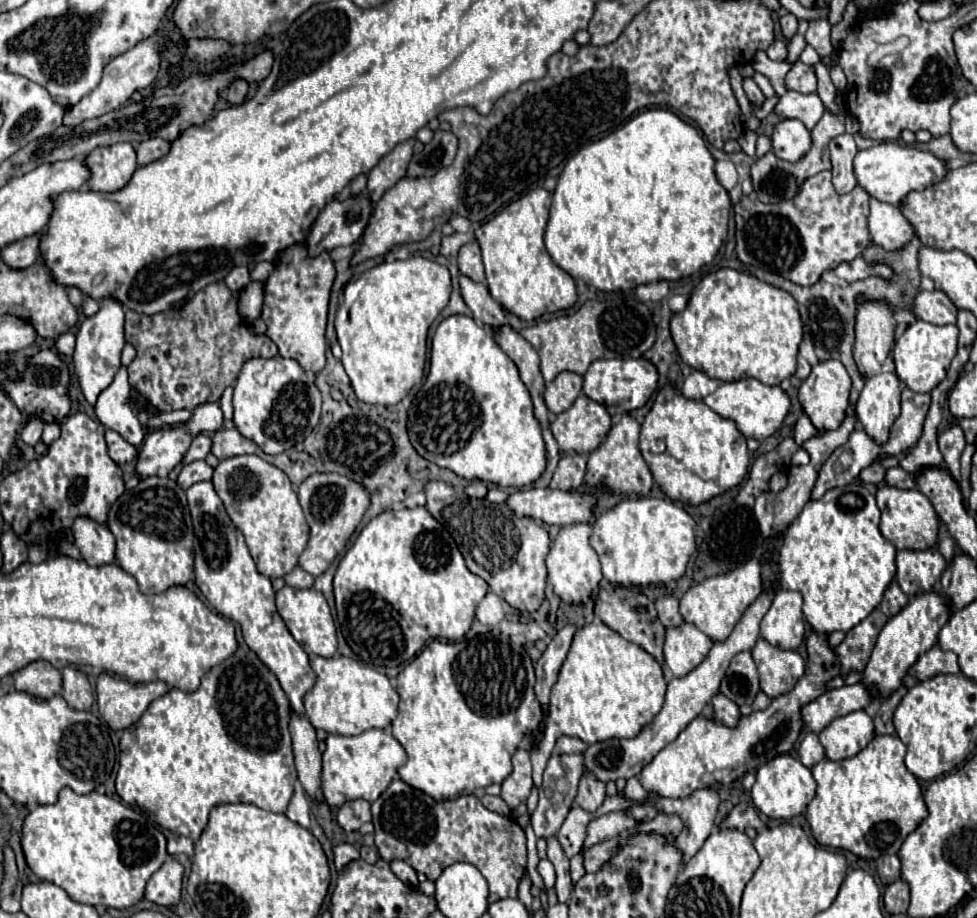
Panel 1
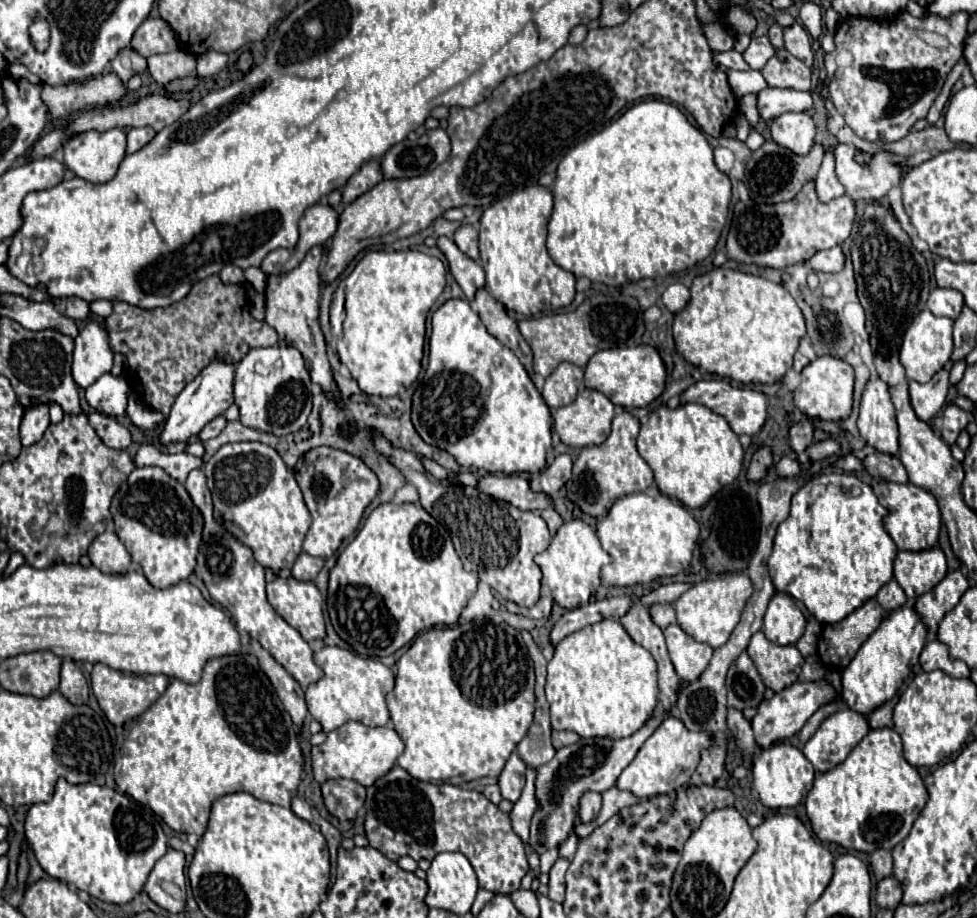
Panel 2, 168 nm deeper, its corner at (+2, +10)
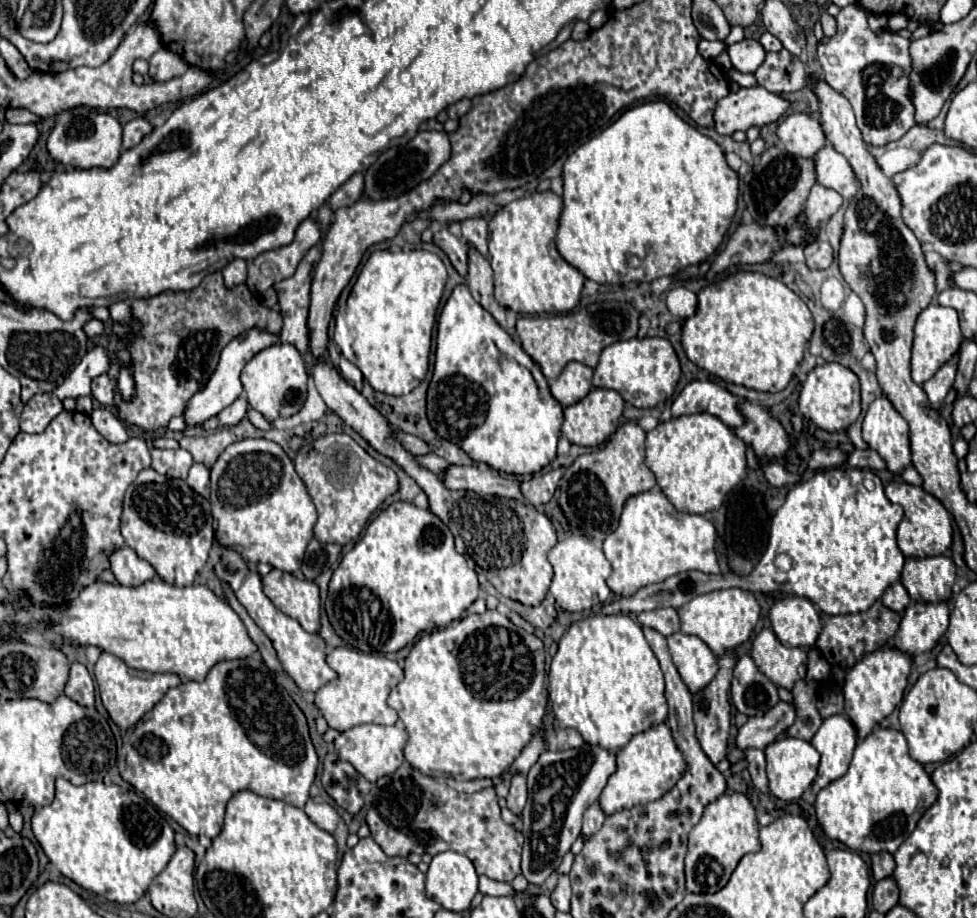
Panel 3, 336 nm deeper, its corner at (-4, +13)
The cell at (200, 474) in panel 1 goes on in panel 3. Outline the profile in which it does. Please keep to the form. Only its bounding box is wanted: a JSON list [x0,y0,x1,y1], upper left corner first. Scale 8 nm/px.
[152,448,194,478]

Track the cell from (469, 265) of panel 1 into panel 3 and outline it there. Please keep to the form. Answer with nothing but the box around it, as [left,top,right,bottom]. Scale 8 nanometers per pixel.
[462,218,488,254]

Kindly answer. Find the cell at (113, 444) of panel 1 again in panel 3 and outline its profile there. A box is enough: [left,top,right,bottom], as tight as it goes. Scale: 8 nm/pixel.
[90,408,128,444]

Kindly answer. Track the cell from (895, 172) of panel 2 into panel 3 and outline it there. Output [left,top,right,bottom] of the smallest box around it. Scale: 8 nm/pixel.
[814,144,860,200]

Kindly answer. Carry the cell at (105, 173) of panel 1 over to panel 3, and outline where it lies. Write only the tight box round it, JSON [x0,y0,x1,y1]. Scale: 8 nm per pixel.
[46,106,122,168]

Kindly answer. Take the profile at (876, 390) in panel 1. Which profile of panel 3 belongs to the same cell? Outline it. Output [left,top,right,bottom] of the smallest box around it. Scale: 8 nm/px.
[862,396,910,474]

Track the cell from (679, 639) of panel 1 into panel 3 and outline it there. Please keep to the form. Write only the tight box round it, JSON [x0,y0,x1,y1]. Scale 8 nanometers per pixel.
[666,632,718,692]

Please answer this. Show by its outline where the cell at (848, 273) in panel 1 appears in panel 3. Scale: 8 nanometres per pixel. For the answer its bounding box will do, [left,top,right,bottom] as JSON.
[804,242,834,270]

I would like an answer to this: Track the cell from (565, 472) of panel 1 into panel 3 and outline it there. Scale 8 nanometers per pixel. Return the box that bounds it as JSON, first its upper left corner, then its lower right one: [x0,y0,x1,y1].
[520,468,562,506]

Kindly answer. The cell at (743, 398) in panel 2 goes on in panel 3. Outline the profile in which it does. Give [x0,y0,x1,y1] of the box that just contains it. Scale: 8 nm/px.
[672,380,744,428]

